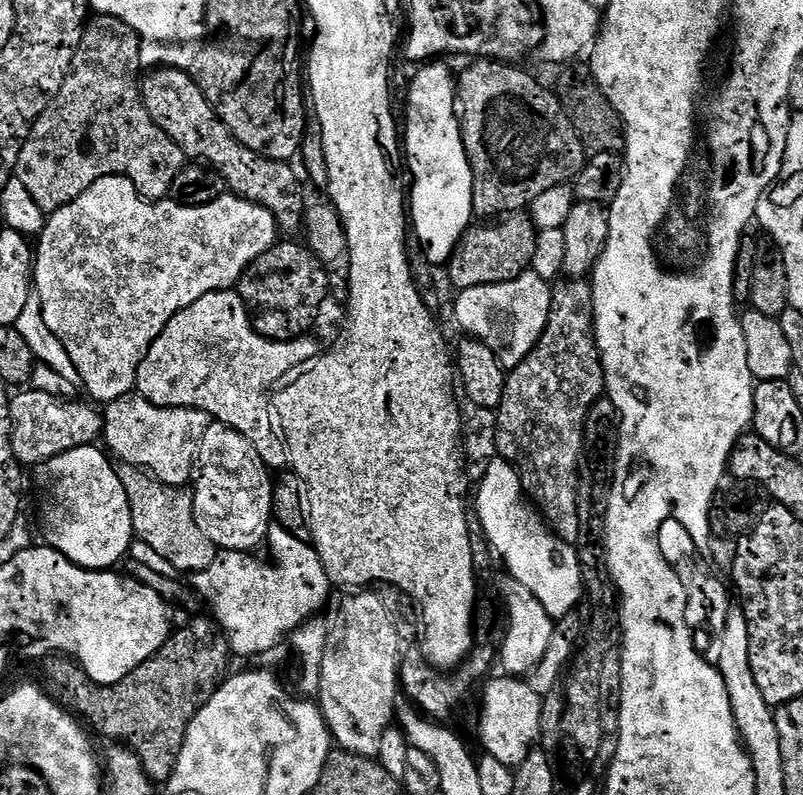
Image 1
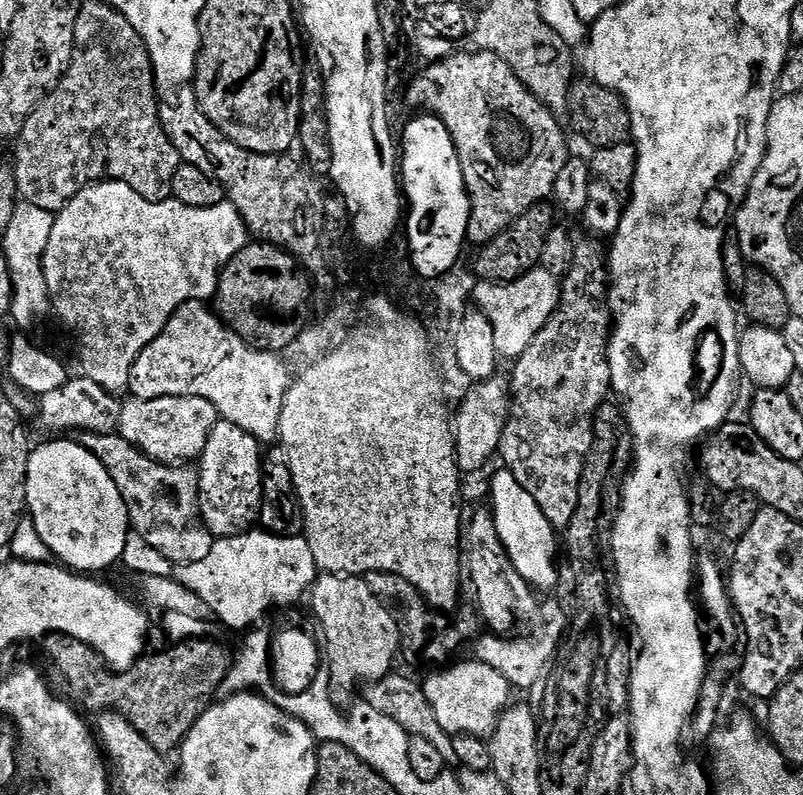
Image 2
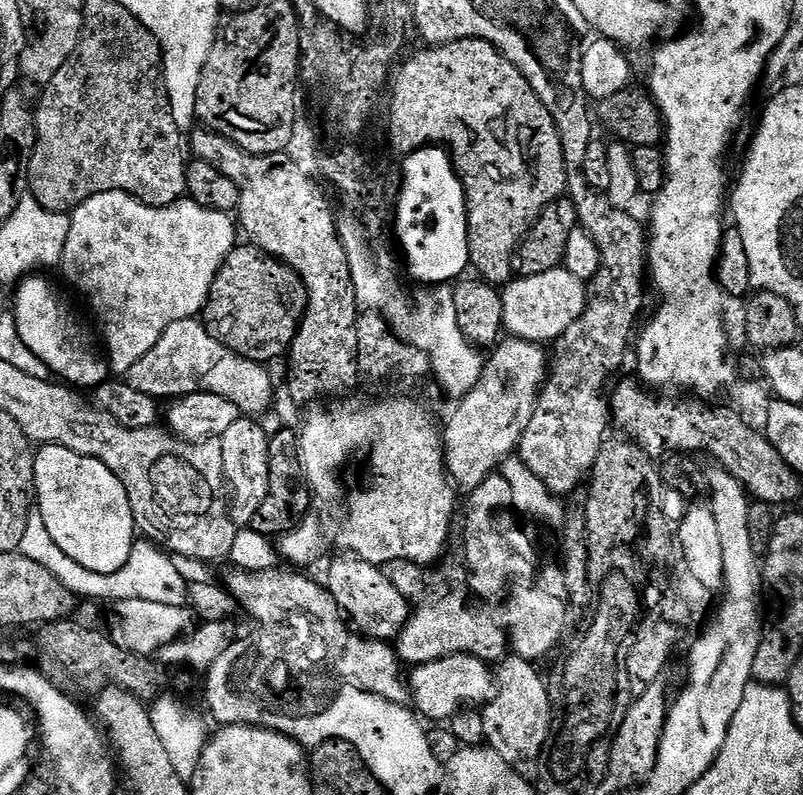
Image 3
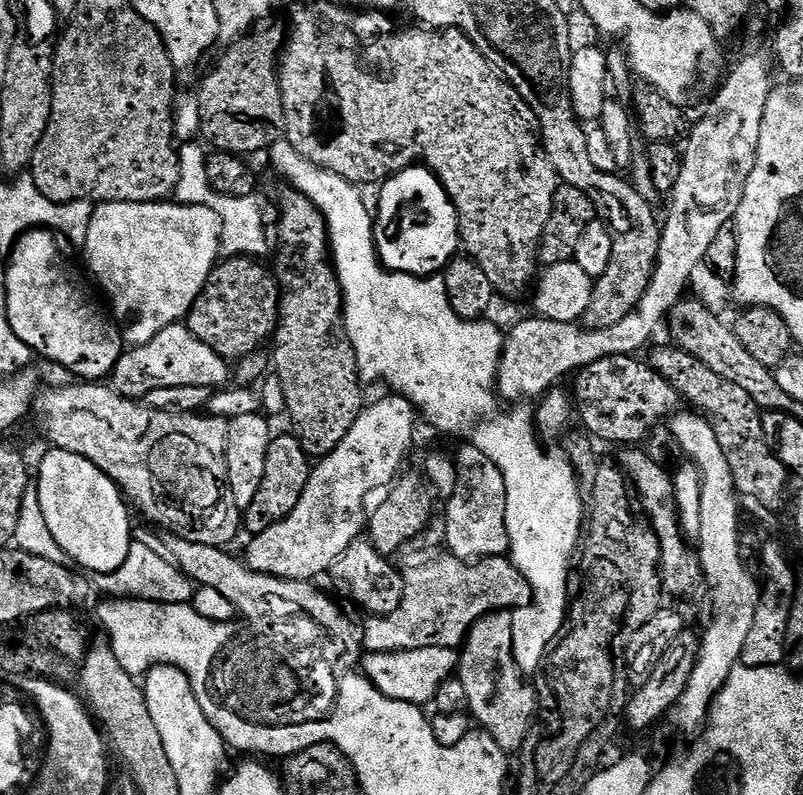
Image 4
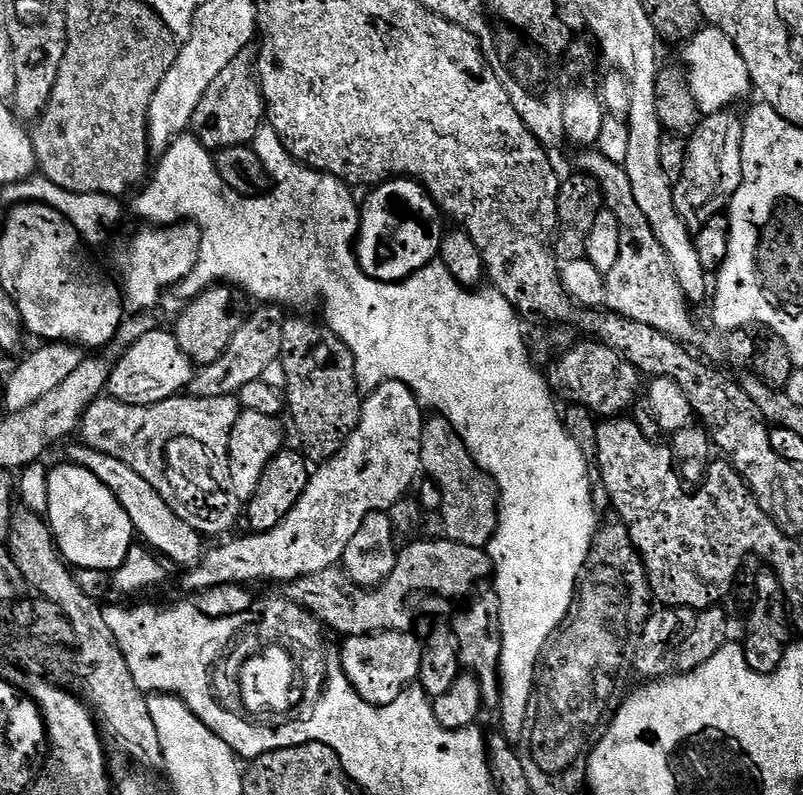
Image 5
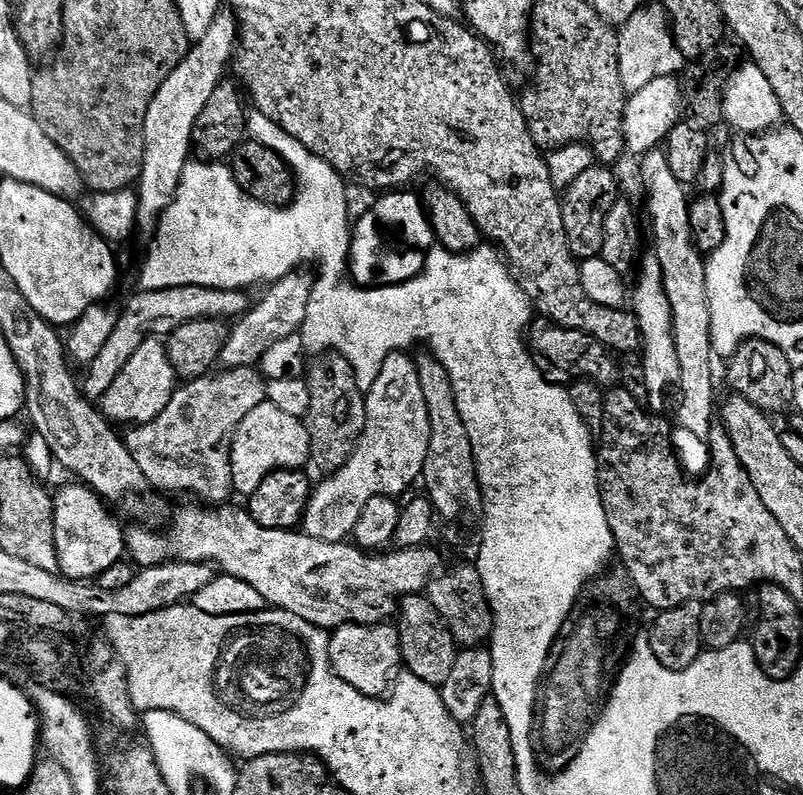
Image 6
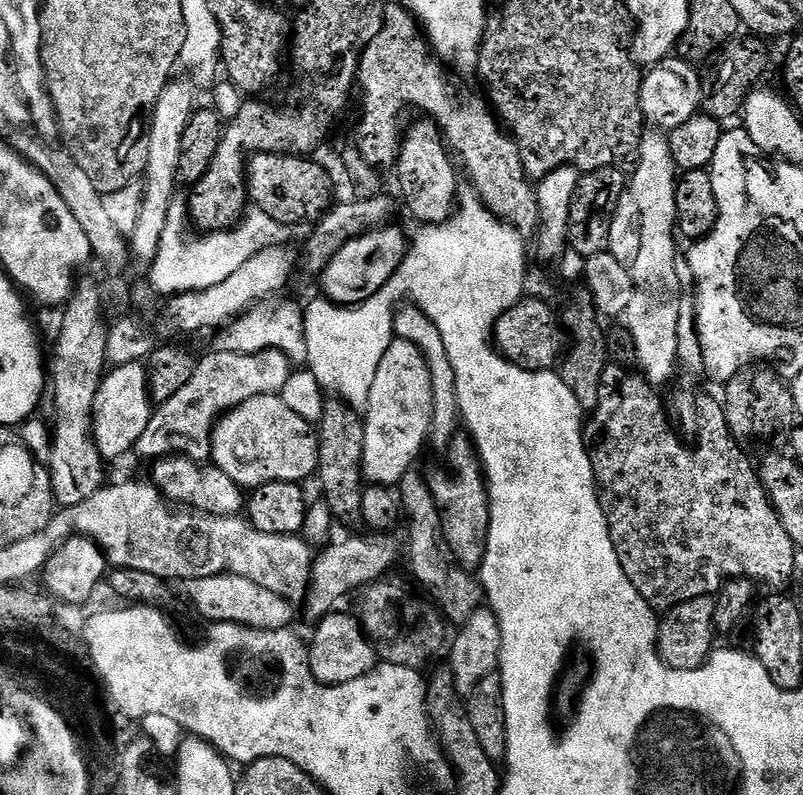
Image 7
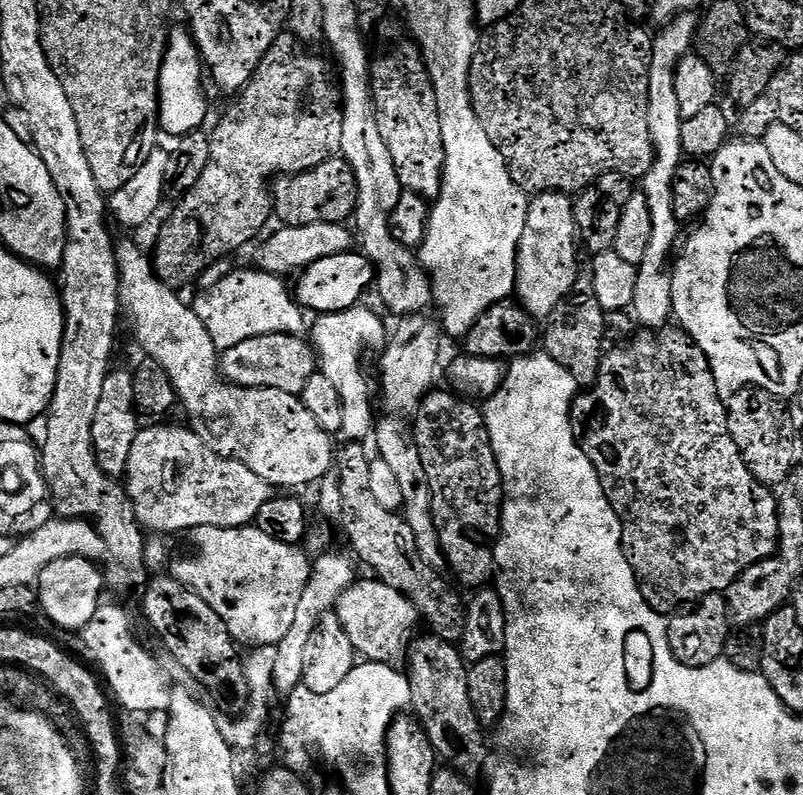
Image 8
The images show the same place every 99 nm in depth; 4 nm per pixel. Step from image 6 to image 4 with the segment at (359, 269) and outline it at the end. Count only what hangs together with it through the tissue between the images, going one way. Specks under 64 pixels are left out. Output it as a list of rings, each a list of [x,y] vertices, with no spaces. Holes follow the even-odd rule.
[[[413,166],[403,168],[395,176],[389,176],[383,181],[380,190],[380,205],[374,208],[374,235],[376,254],[381,264],[390,272],[405,272],[411,276],[434,276],[443,273],[457,255],[461,243],[460,219],[456,217],[456,207],[452,205],[440,179],[426,167]]]

